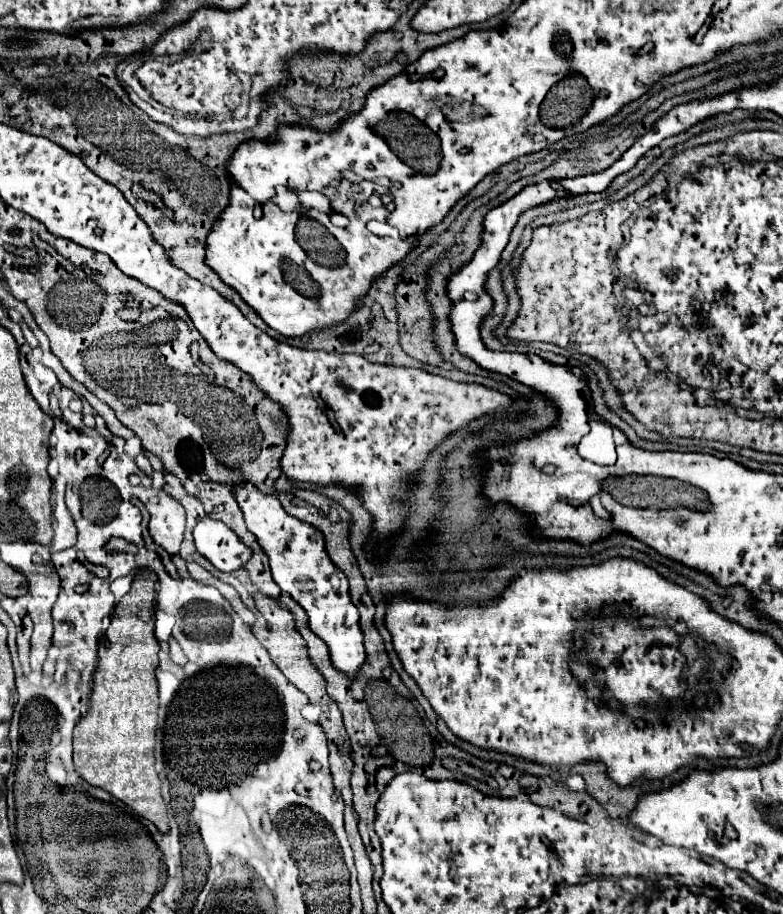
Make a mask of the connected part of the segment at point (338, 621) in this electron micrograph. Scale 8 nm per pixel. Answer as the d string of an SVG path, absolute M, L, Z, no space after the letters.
M249 481L237 483L233 487L233 495L245 515L247 529L257 537L259 545L269 557L275 583L307 611L309 627L317 637L327 643L333 665L345 675L355 677L365 661L363 633L359 629L359 611L351 603L347 575L331 563L325 551L323 533L317 527L287 515L275 495L263 495Z

